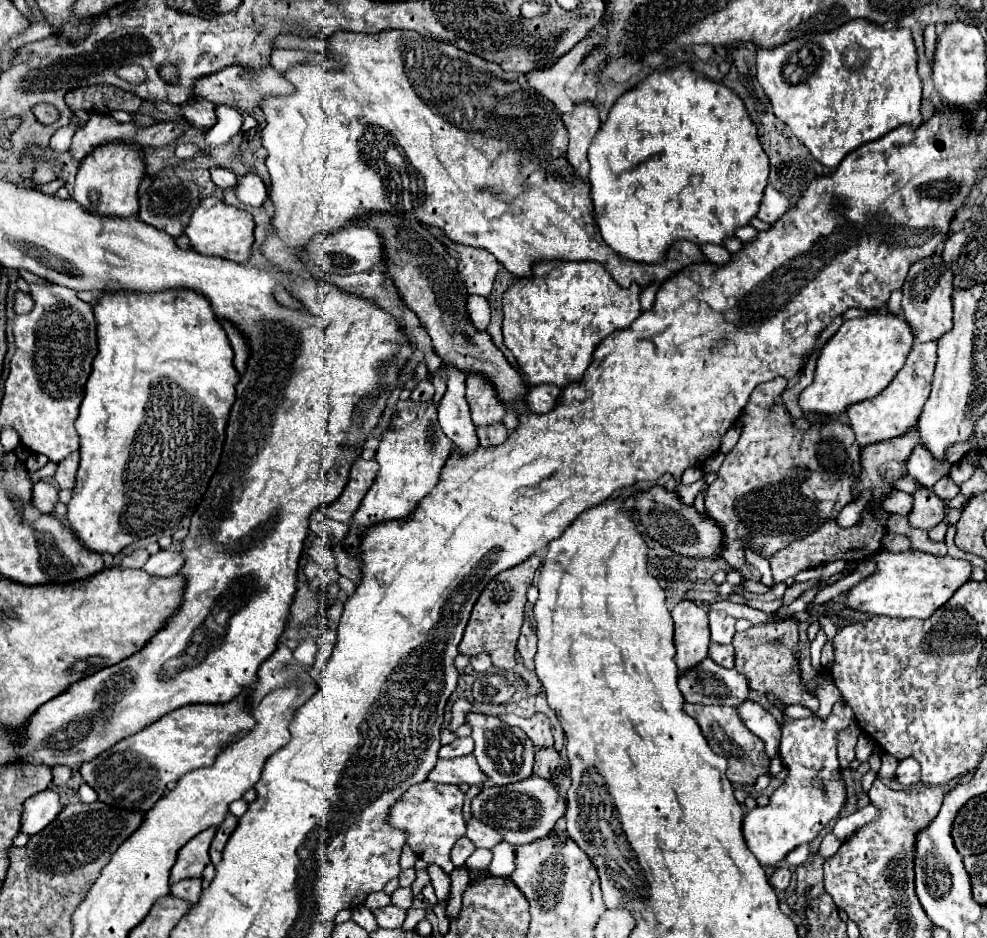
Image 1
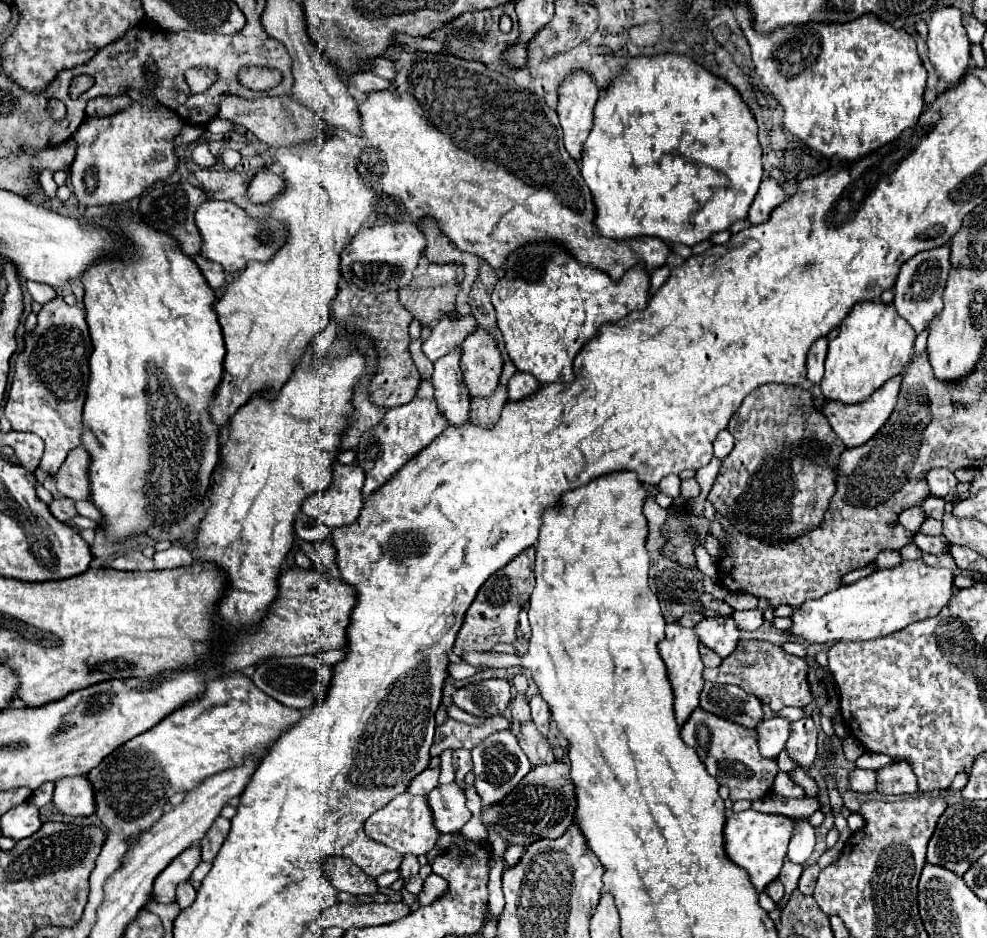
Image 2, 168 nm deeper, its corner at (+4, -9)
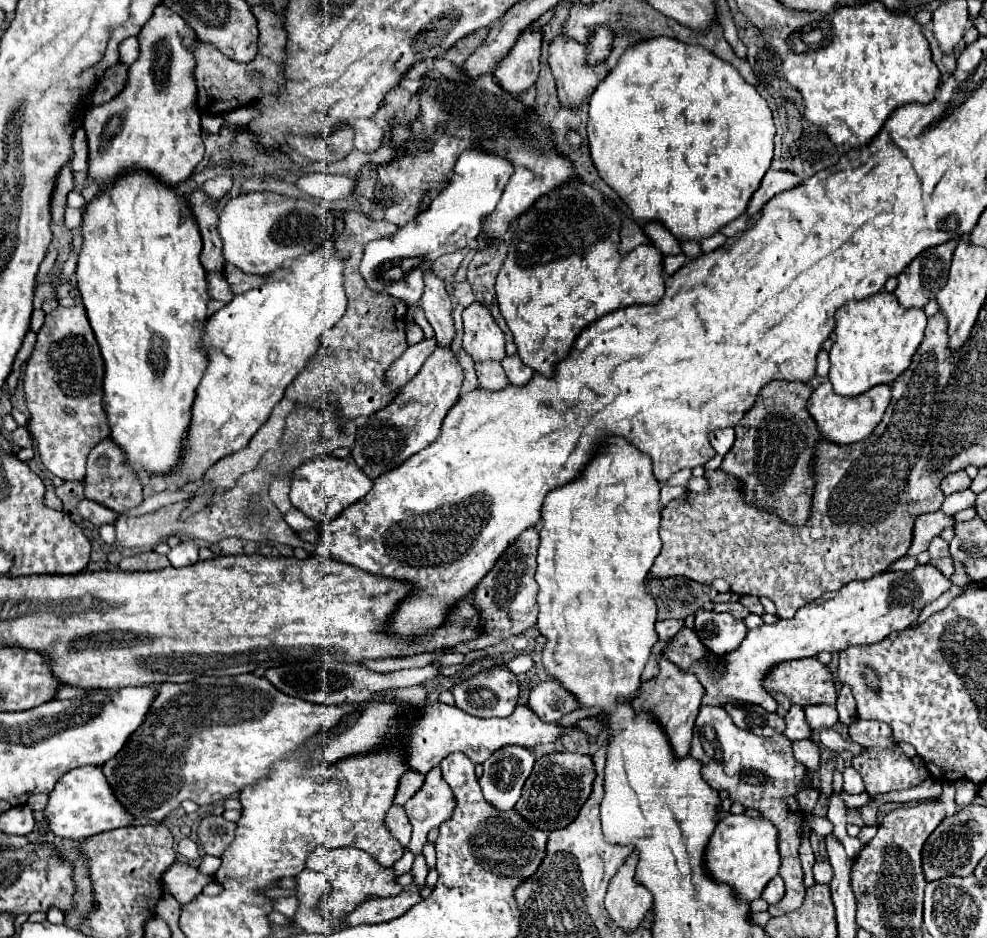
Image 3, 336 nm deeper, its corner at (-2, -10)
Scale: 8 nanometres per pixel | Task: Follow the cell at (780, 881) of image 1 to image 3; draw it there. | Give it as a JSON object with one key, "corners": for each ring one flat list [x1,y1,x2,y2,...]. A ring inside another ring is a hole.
{"corners":[[774,876,774,878,766,884,766,888,764,888,764,892,762,892,762,900,766,900,768,904,776,904,776,902,780,902,780,898,782,898,784,892,786,892,786,888,784,888,782,878,780,878,780,876]]}

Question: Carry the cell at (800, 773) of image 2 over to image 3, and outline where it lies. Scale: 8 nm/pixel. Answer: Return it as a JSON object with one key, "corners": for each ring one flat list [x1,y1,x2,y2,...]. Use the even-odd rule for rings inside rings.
{"corners":[[842,791,840,798,846,802,846,806,848,806,850,809,857,809,862,807,871,800,871,797,866,792,863,792,859,795,850,795,845,791]]}

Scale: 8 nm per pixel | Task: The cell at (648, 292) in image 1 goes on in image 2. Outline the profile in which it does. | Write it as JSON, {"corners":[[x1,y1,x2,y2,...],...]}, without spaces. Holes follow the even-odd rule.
{"corners":[[666,265,660,267,660,269,656,269,656,271,652,273,652,277,650,277,650,295,654,295,654,293,666,283,668,273,670,273,670,269,668,269]]}

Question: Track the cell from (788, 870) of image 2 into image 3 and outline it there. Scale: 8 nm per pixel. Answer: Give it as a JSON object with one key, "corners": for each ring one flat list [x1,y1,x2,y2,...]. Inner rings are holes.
{"corners":[[702,706,694,726,694,738,690,746,690,756,702,764,702,778,714,790,726,790,732,802,740,802,744,808,754,808,762,818,770,820,778,828,778,852,780,852,780,878,786,884,786,894,778,904,768,906,770,916,784,916,804,902,804,872,798,858,800,846,800,824,802,810,798,810,796,792,810,786,808,768,794,760,792,742,776,734,772,738,756,736,748,730,740,730,724,708]]}

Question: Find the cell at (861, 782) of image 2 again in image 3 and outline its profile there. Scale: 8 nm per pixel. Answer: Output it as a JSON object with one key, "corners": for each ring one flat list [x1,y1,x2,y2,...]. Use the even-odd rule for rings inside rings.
{"corners":[[852,766,844,768,842,774,844,774,844,790,846,790,848,794,862,794,862,792,864,792,862,778,860,778,860,774,858,774]]}

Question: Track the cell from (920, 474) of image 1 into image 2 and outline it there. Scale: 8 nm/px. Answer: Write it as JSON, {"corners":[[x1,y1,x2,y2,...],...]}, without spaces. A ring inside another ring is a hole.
{"corners":[[930,469,926,473,926,481,928,481,930,493,936,497,946,497,948,493,954,491,954,487,958,483,954,473,948,469]]}

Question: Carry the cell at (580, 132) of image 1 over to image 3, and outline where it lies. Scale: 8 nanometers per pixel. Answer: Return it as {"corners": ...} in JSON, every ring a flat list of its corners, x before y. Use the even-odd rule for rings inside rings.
{"corners":[[558,32,558,36,552,38,548,52,548,64,556,80,558,98,564,106,578,106,608,74,606,64,586,68,586,48,564,32]]}

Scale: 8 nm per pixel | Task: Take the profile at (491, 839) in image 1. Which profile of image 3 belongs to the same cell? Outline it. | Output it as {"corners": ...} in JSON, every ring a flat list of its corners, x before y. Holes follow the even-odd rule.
{"corners":[[438,768,426,774,422,788,404,804,404,810,412,824,412,840,408,848,418,854,422,852,428,832,450,818,450,812,454,810,454,796,450,794,450,786,442,782,442,772]]}

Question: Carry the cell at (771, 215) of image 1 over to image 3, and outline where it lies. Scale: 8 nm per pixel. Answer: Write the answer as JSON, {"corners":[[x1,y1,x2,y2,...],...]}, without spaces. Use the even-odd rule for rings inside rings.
{"corners":[[768,170,766,176,762,178,758,190,752,194,748,208,746,208,746,214,748,216,758,214,760,208,764,206,764,202,770,200,770,196,776,196,784,190,790,190,796,184,800,184,800,178,796,174,790,174,790,172,784,172,784,170]]}

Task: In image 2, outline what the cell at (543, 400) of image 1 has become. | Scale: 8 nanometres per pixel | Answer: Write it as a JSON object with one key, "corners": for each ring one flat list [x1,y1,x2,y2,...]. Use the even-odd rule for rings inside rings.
{"corners":[[518,371,508,383,508,399,510,401,522,401,522,399,538,393,538,389,540,389,540,385,530,373,520,373]]}

